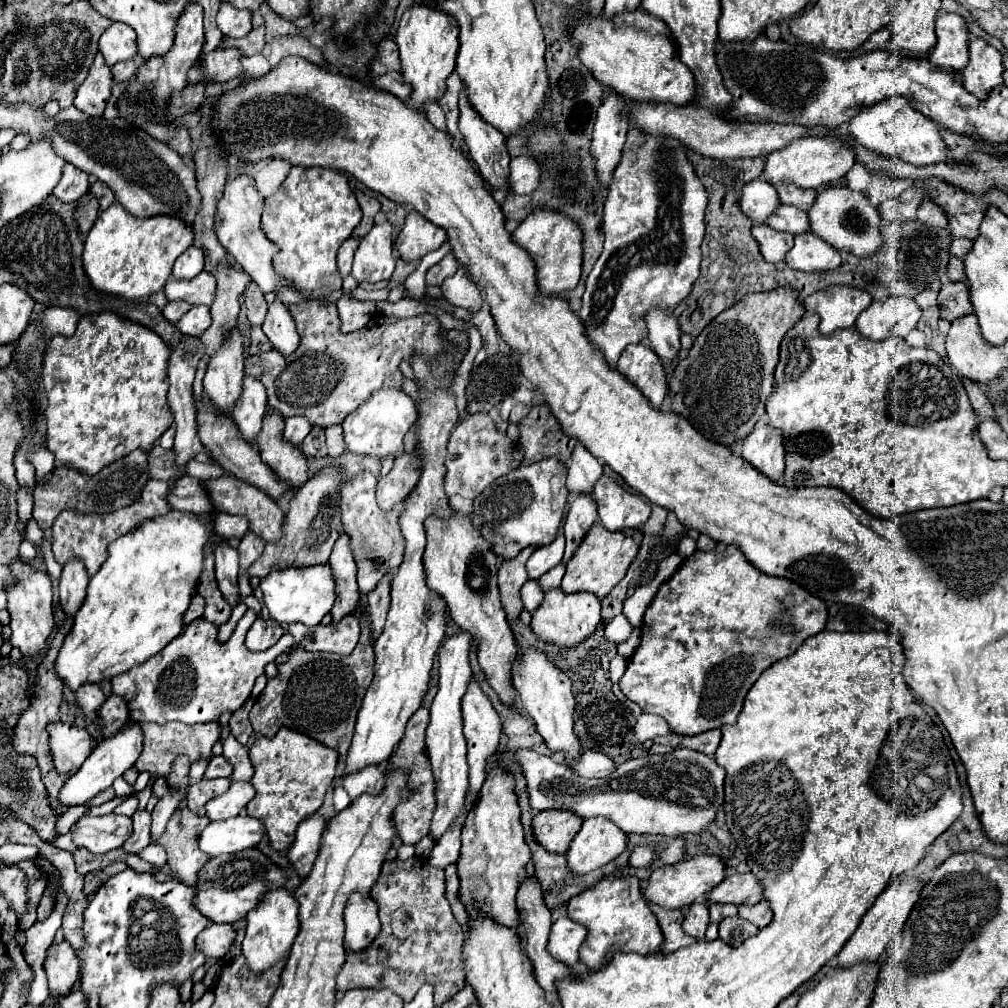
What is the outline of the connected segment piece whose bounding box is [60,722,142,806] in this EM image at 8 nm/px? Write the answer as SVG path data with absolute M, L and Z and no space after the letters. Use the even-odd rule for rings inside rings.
M134 722L134 728L122 726L118 730L118 734L114 734L112 738L106 738L94 746L92 754L86 758L86 762L82 764L78 774L74 774L60 790L60 802L66 806L78 806L78 804L84 804L86 800L94 798L98 792L110 788L112 782L124 774L124 770L134 766L134 760L138 760L138 752L142 752L142 728L138 728L138 722Z

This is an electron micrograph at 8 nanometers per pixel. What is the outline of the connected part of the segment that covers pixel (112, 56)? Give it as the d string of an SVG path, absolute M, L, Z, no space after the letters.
M114 22L100 38L100 52L108 66L134 58L138 54L136 32L122 22Z

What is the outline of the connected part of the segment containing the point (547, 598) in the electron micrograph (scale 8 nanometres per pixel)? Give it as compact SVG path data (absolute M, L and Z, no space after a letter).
M552 588L544 592L544 602L532 612L532 630L542 640L560 644L560 646L576 646L580 640L588 638L590 632L596 630L600 622L600 598L590 592L566 594L562 588Z

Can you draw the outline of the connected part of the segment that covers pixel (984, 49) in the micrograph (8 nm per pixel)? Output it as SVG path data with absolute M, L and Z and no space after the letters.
M970 38L970 62L962 70L964 88L978 100L1002 84L1002 54L982 38Z

